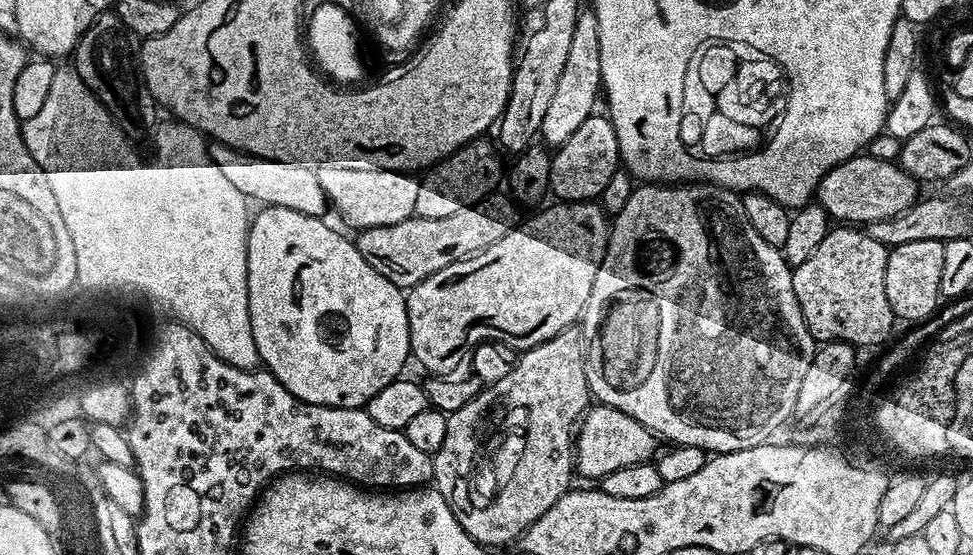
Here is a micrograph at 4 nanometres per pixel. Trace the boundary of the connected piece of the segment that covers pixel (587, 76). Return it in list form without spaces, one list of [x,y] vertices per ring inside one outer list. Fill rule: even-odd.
[[[581,7],[578,18],[574,22],[574,34],[570,38],[570,51],[566,53],[566,66],[558,77],[558,86],[554,90],[554,99],[546,109],[542,118],[539,139],[549,149],[559,148],[586,118],[594,115],[592,108],[602,96],[602,62],[598,46],[598,18],[591,7]]]

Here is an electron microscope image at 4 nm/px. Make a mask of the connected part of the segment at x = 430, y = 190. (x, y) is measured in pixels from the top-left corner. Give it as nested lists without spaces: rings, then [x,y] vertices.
[[[487,139],[472,140],[468,144],[450,154],[439,164],[427,169],[419,177],[418,198],[414,202],[417,216],[422,218],[450,218],[454,210],[464,208],[468,204],[479,204],[485,196],[491,196],[502,184],[502,177],[506,172],[503,164],[496,156],[488,156],[492,148]]]

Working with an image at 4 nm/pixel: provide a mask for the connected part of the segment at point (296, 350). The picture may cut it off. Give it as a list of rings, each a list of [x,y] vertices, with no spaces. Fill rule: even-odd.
[[[285,208],[259,209],[260,213],[251,217],[248,225],[248,313],[250,324],[254,334],[254,342],[258,346],[258,354],[263,367],[273,372],[302,402],[307,404],[325,404],[331,408],[364,408],[382,386],[390,386],[401,375],[404,363],[410,360],[410,330],[408,329],[408,302],[405,293],[394,282],[382,278],[362,254],[358,254],[355,243],[348,240],[340,232],[328,228],[327,219],[310,214],[298,214],[298,210],[286,210]]]

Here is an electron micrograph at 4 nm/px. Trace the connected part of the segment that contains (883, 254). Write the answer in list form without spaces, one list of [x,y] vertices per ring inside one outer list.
[[[836,226],[826,234],[826,238],[822,238],[818,250],[814,250],[806,262],[795,265],[792,274],[794,294],[813,340],[841,340],[863,350],[871,344],[883,345],[893,335],[894,317],[890,310],[890,298],[886,298],[886,262],[889,251],[886,245],[874,242],[874,238],[870,238],[867,231],[859,227]]]

